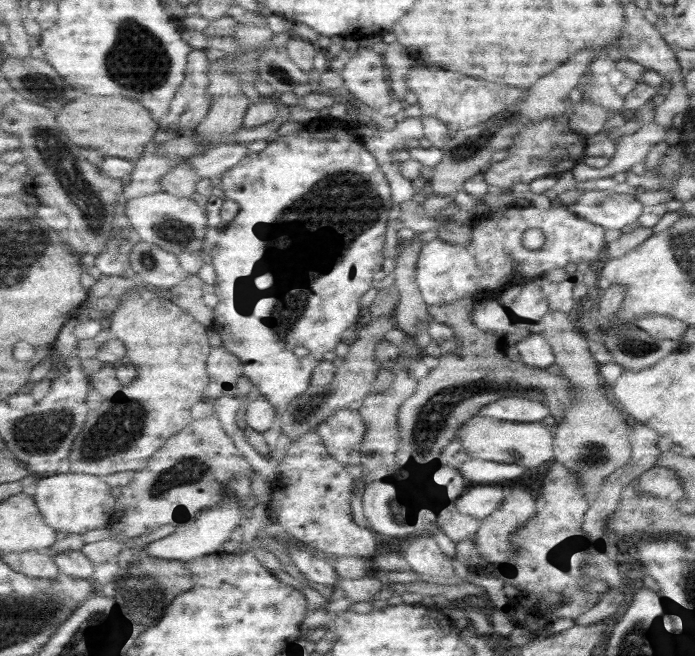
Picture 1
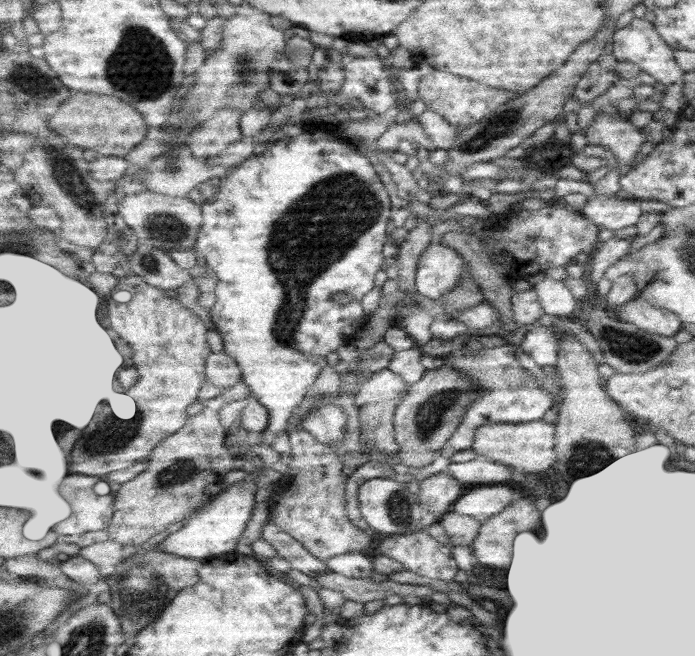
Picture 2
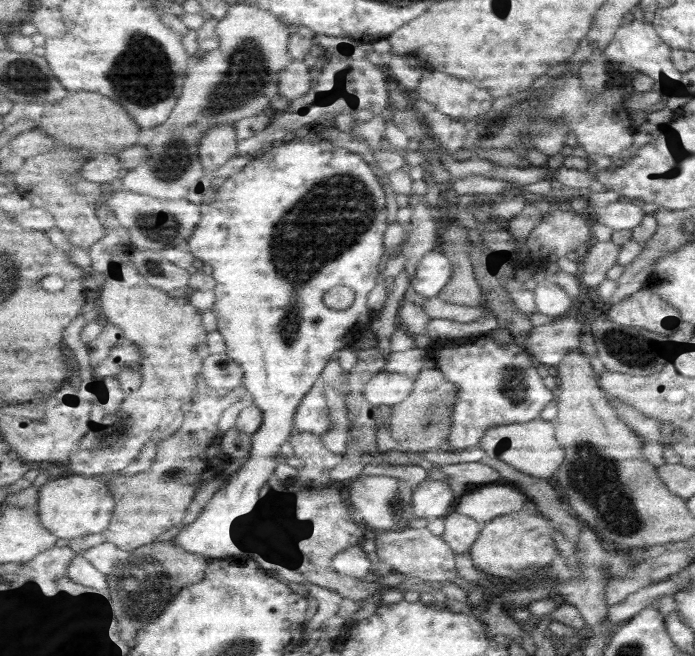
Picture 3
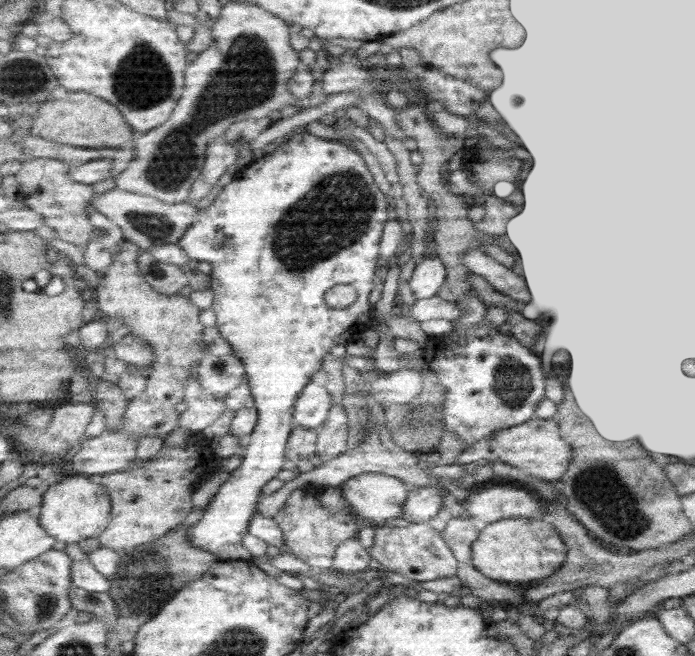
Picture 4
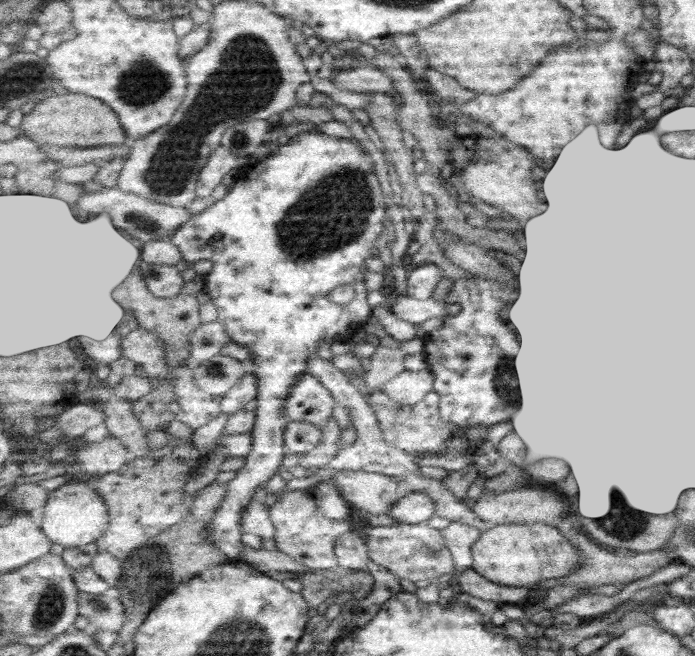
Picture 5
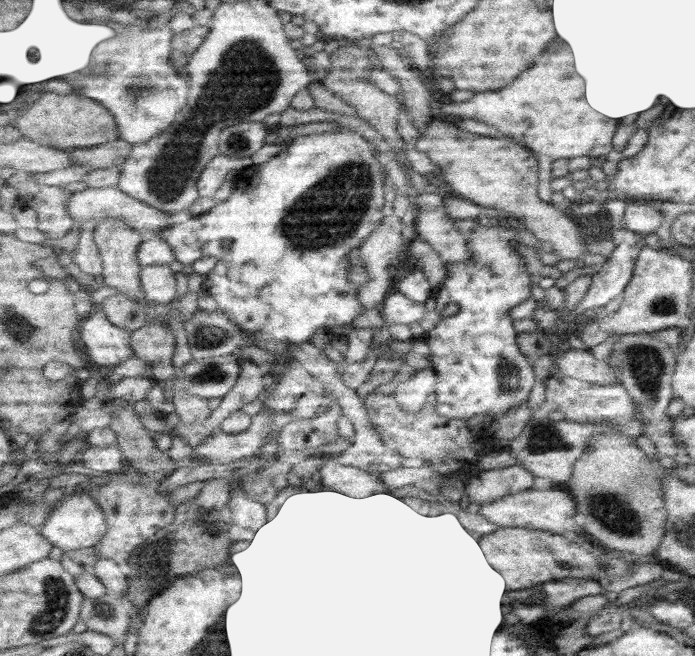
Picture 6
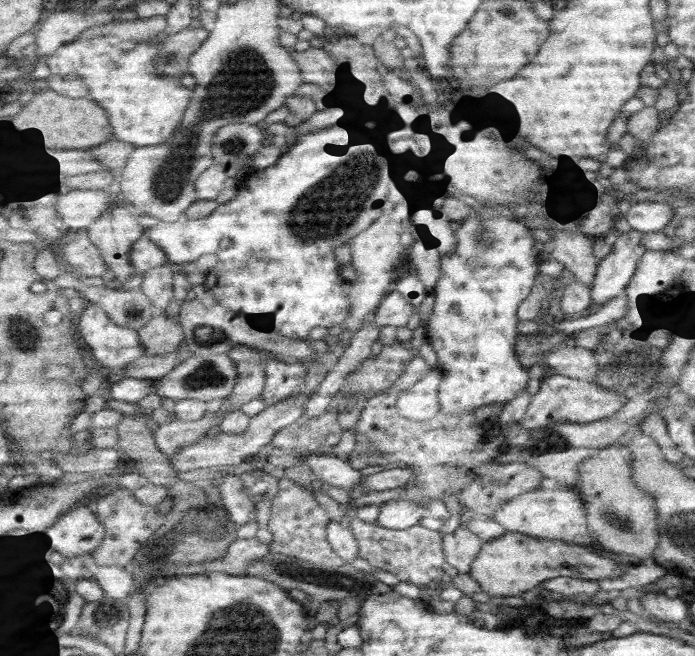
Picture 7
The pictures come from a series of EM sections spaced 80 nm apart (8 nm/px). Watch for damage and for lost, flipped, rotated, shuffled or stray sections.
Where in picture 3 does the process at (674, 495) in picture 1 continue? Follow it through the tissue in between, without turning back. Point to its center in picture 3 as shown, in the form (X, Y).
(687, 482)

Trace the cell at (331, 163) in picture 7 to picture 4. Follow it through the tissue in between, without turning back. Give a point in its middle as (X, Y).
(308, 216)

